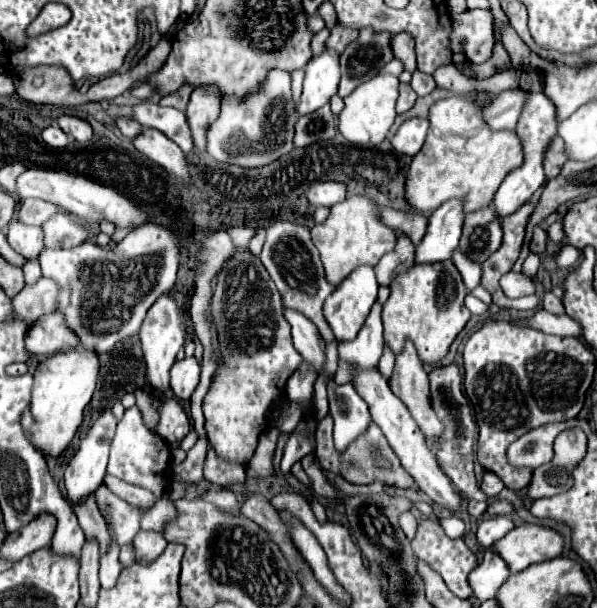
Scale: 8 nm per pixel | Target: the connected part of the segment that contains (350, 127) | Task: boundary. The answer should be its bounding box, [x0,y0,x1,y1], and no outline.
[339,74,399,146]

